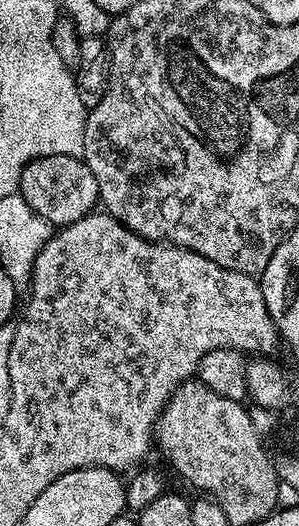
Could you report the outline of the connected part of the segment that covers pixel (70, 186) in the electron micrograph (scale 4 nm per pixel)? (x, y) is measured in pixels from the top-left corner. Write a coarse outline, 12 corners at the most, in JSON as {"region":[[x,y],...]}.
{"region":[[43,156],[18,191],[53,226],[97,207],[98,182],[79,156]]}

